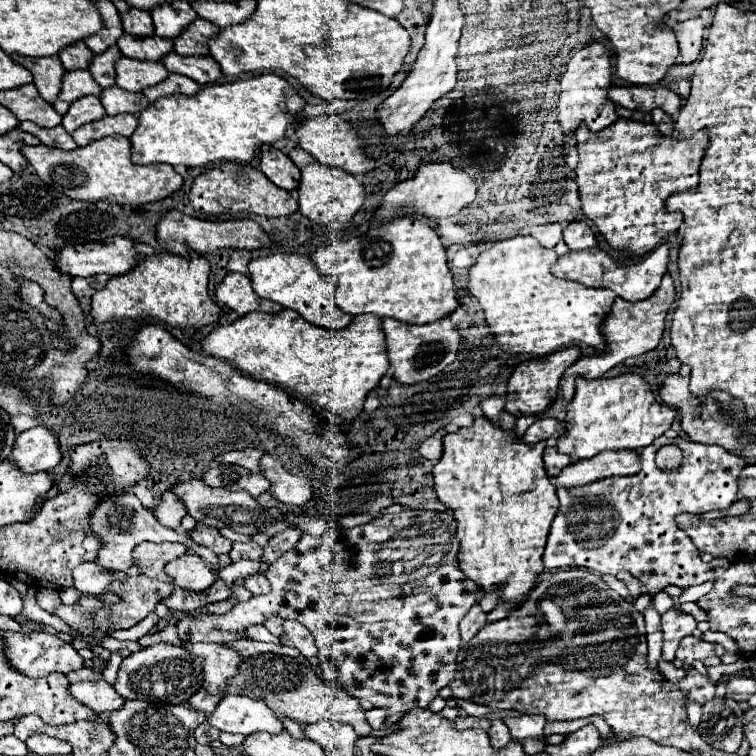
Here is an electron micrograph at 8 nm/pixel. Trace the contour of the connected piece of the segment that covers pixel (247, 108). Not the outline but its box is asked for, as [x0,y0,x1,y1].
[130,73,306,167]

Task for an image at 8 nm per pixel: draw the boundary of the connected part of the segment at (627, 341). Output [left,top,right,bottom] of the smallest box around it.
[560,285,674,405]

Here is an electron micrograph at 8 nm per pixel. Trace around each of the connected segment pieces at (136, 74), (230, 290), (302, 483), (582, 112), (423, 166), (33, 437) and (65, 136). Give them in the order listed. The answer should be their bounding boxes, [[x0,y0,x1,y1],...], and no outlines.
[[116,57,168,91],[214,273,282,317],[260,455,312,505],[558,43,616,135],[376,163,476,219],[12,425,62,473],[20,121,78,151]]

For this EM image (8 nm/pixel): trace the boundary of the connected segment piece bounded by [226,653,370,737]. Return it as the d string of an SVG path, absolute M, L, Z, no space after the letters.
M262 653L254 657L244 657L244 663L240 663L240 671L228 679L228 691L236 695L246 695L264 701L274 713L286 715L298 723L316 723L316 721L338 721L348 723L354 727L354 731L360 737L366 737L370 733L370 725L364 717L364 711L360 709L358 699L350 697L344 689L328 685L322 677L314 673L314 669L306 667L300 659L274 655L274 653Z

